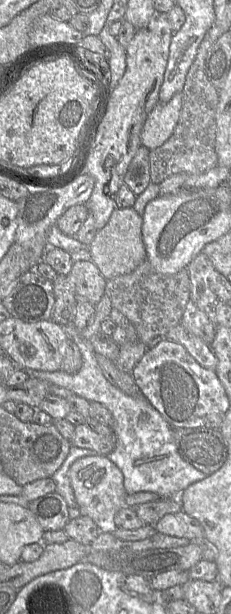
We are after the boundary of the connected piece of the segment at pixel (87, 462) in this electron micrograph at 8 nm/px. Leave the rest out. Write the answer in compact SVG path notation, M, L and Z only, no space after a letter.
M84 456L73 462L69 468L69 478L80 514L90 517L101 532L113 533L117 529L114 524L116 513L129 507L125 501L127 492L120 469L106 456Z

